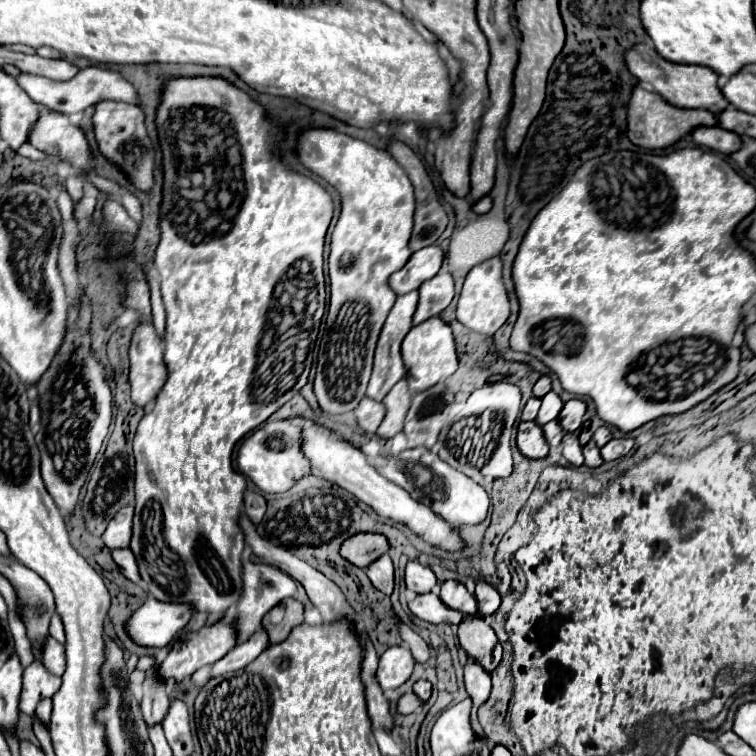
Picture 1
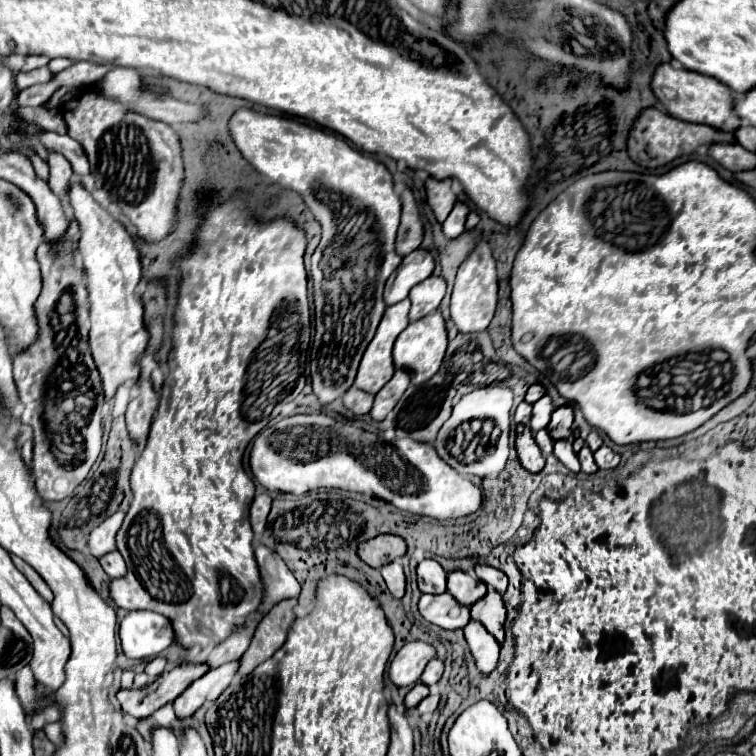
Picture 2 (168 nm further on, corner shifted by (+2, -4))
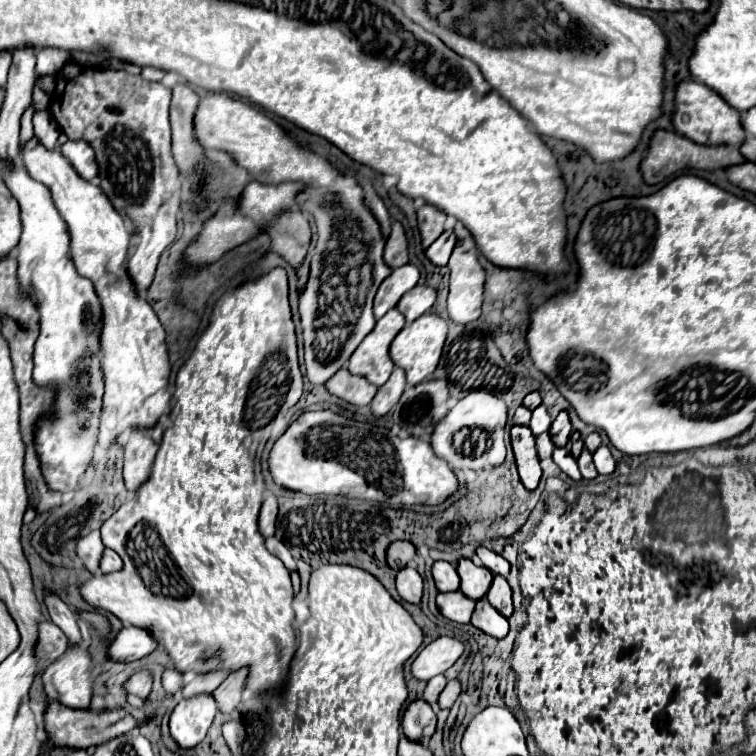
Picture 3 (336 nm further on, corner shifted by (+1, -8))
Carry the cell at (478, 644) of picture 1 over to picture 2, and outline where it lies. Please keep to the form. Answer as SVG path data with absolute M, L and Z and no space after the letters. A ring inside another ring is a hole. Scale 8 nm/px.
M487 592L477 604L473 604L471 620L477 620L479 624L483 624L487 628L487 632L499 642L499 646L503 644L503 640L505 640L505 636L503 636L505 606L503 606L501 596L497 596L497 592Z

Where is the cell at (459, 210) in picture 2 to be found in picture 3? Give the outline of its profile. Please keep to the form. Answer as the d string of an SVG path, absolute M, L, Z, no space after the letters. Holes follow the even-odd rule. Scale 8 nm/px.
M446 230L428 250L426 250L426 258L434 264L434 266L446 266L448 258L454 250L456 244L456 236L452 230Z

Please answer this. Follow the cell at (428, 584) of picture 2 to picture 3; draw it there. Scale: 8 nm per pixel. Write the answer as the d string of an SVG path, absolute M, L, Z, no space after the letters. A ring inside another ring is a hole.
M434 562L432 576L440 592L452 592L460 588L460 576L450 562Z

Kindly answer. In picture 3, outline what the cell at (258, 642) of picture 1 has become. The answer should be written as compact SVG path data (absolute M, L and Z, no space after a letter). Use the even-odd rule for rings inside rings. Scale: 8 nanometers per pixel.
M196 696L194 700L180 700L170 716L170 736L184 750L198 746L216 716L216 704L210 696Z

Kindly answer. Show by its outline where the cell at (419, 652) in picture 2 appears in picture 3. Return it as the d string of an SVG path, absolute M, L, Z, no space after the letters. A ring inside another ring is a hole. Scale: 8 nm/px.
M440 636L432 644L420 650L412 662L412 676L418 680L430 680L444 674L464 654L464 642L454 636Z

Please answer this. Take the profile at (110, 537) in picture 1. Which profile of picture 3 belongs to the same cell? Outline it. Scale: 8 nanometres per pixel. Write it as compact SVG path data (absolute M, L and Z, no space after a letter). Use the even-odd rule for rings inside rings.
M94 530L90 532L90 536L84 536L82 540L78 540L78 546L76 546L76 554L78 558L84 562L86 570L96 574L100 570L100 558L102 558L102 552L104 552L104 544L100 540L100 532Z

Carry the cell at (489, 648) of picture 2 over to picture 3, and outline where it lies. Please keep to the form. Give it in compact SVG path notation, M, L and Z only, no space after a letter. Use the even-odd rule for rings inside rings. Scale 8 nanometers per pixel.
M486 598L476 602L476 610L472 614L472 624L494 638L504 638L510 628L508 618L502 616Z

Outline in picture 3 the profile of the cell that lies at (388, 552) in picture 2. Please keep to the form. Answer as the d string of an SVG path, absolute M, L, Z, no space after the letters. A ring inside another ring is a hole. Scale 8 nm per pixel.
M396 542L388 548L388 564L394 570L402 570L416 556L416 548L412 542Z

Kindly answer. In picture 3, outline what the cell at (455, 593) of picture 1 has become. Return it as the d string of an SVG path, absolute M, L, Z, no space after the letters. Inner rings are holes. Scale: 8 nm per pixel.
M460 558L458 562L458 574L460 574L460 590L470 596L472 600L480 600L486 596L490 584L492 584L492 572L486 566L476 566L468 558Z

